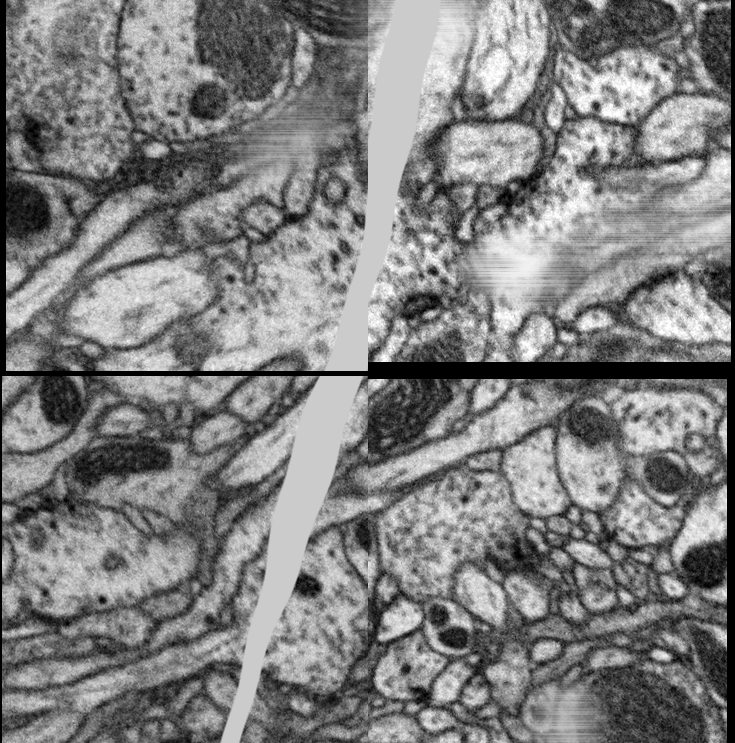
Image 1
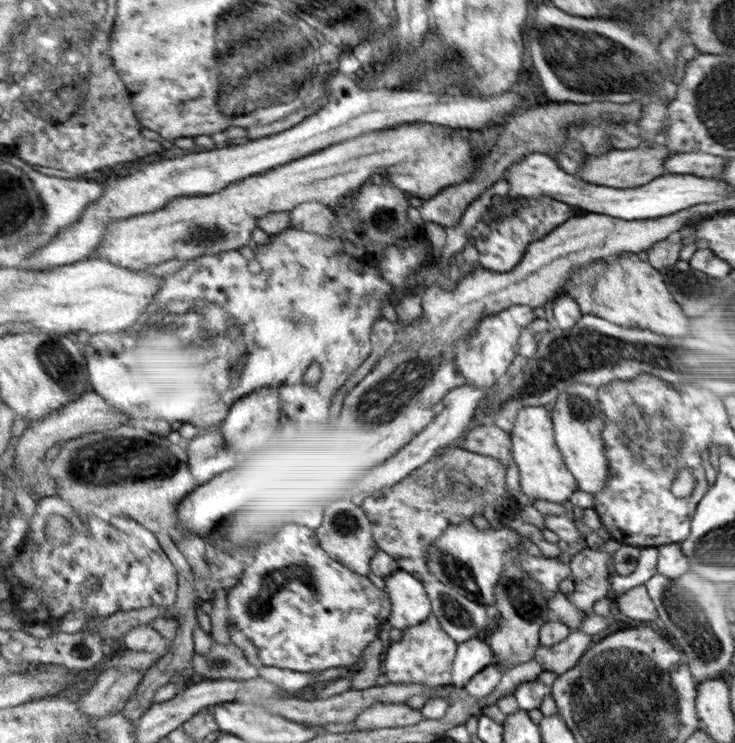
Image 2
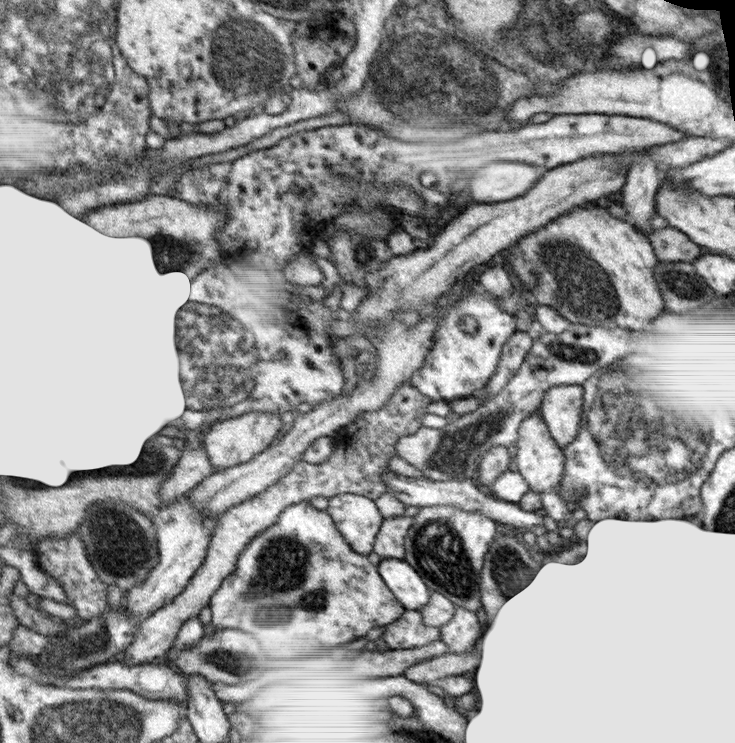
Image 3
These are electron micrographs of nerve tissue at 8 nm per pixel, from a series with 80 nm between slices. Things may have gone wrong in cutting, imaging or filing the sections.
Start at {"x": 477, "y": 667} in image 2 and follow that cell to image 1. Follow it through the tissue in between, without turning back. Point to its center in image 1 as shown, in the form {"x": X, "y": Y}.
{"x": 447, "y": 687}

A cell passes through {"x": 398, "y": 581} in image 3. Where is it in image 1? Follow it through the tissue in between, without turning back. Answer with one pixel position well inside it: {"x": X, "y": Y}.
{"x": 402, "y": 617}

